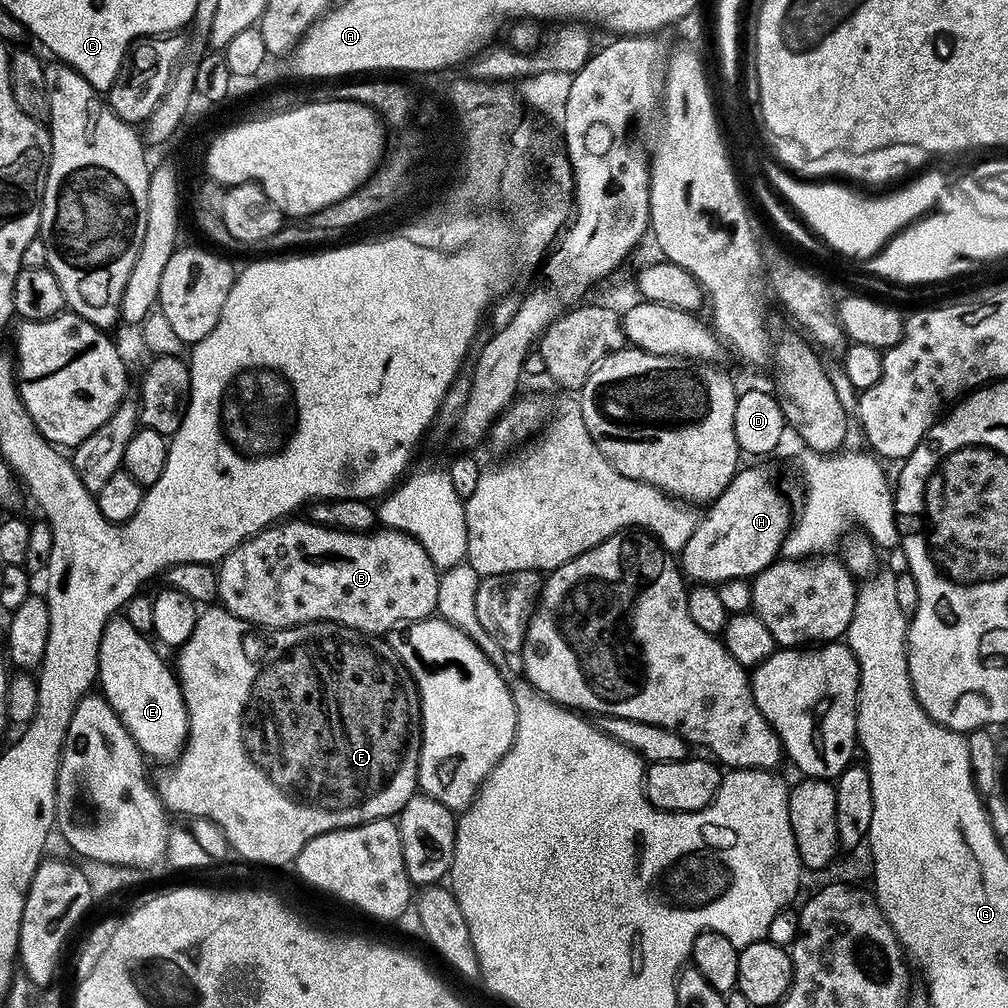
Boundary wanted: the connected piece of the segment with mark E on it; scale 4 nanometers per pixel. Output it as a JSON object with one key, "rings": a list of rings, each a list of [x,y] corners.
{"rings":[[[109,620],[100,643],[98,688],[145,757],[172,762],[188,741],[188,711],[175,671],[169,661],[167,664],[156,653],[157,645],[148,639],[145,633],[134,630],[128,620]]]}

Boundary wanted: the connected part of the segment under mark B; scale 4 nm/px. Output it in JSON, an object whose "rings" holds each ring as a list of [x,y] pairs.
{"rings":[[[288,518],[279,524],[272,525],[271,528],[264,529],[257,536],[247,540],[246,543],[240,543],[231,554],[222,559],[218,568],[219,595],[222,597],[222,607],[230,614],[234,614],[252,625],[260,628],[262,626],[264,628],[261,629],[264,630],[293,628],[296,624],[315,624],[317,620],[332,620],[336,624],[345,624],[347,628],[353,628],[355,632],[361,634],[387,634],[409,622],[427,620],[436,612],[438,586],[442,572],[415,537],[409,536],[405,532],[393,530],[376,530],[371,534],[368,532],[346,532],[339,528],[327,528],[321,524],[313,524],[308,518],[296,519],[300,518]]]}

